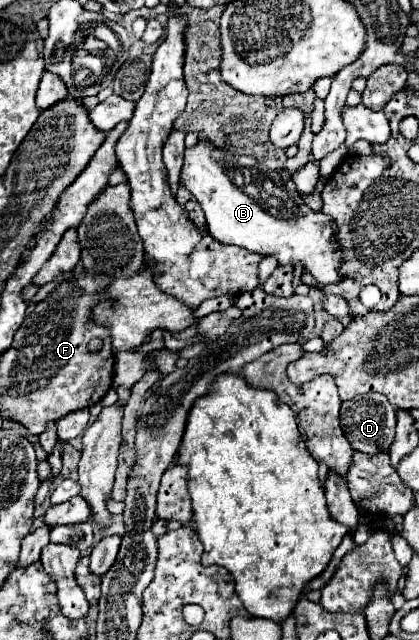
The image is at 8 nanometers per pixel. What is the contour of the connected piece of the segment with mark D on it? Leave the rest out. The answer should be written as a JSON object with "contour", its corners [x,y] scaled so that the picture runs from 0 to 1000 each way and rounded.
{"contour":[[[874,614],[854,617],[835,627],[816,630],[811,639],[811,658],[816,658],[816,673],[835,695],[850,705],[864,708],[897,708],[907,702],[926,702],[936,686],[940,686],[940,661],[945,661],[945,639],[926,630],[926,623],[907,614]]]}

